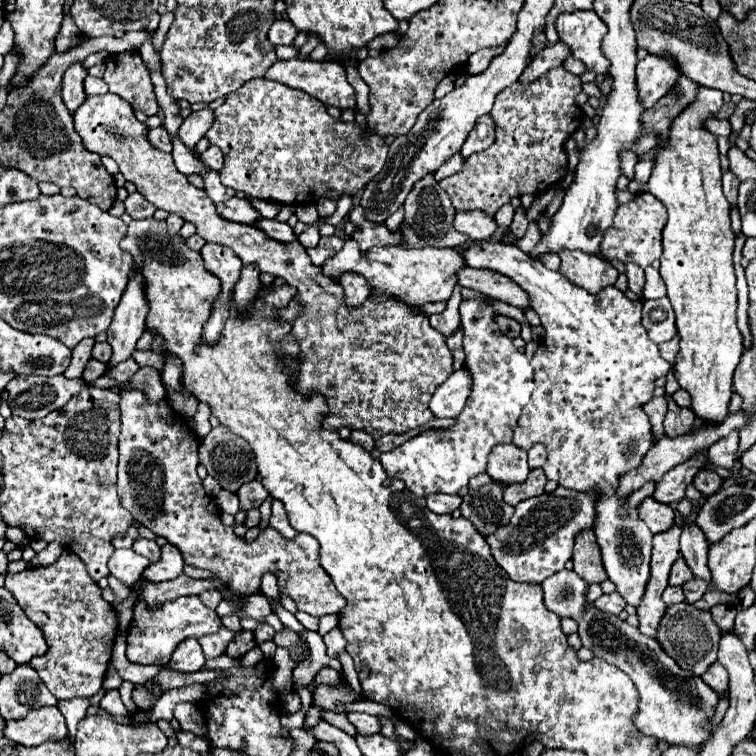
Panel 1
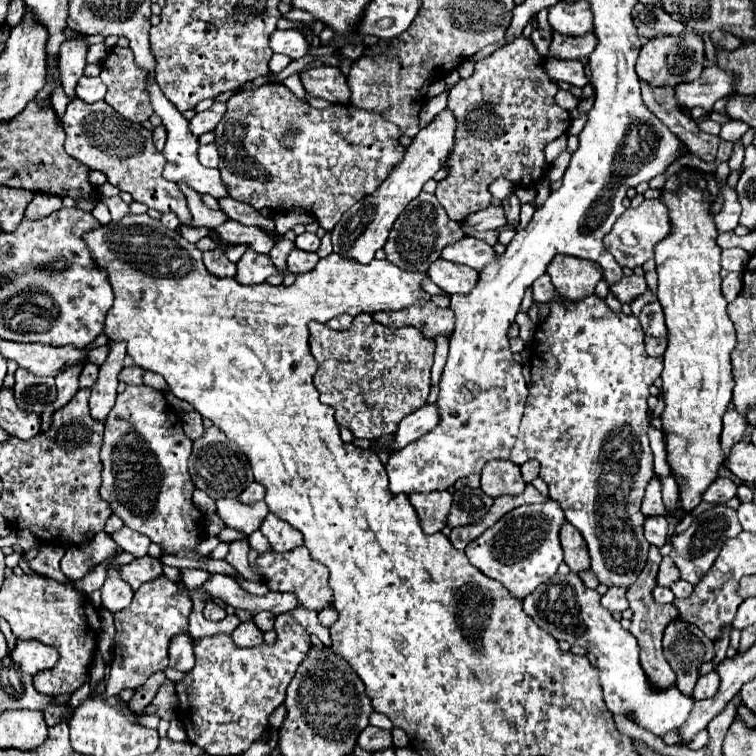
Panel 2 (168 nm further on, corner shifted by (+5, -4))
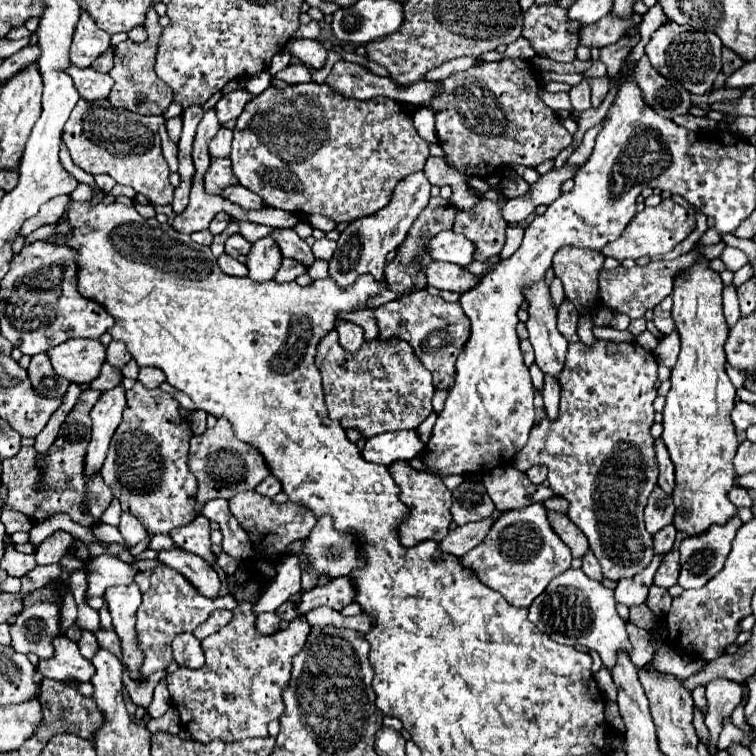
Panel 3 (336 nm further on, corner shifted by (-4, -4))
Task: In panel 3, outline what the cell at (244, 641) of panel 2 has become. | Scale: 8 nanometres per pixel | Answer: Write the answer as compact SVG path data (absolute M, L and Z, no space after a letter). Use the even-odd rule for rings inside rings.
M267 612L267 614L259 614L257 616L257 632L263 634L263 636L269 636L269 634L275 634L279 630L279 618L275 616L275 612Z

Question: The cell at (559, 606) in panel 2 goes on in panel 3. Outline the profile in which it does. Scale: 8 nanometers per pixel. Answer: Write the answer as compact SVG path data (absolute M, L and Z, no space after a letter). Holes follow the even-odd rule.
M569 568L567 572L553 578L543 596L537 596L535 604L529 606L529 620L559 644L587 646L597 650L607 670L615 668L619 652L631 652L625 620L621 620L617 614L613 590L607 590L601 582L591 580L583 570Z

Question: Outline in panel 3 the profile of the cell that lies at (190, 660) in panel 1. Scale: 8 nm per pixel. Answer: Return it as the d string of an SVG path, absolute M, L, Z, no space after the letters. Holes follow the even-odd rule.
M193 634L175 636L175 640L173 640L173 660L179 666L187 666L187 668L193 668L193 670L201 668L205 664L201 642Z

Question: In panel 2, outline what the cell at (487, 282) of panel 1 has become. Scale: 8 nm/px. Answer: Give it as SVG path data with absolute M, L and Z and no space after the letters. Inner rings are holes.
M438 258L428 268L428 278L446 294L468 294L478 282L478 272L462 264L454 264Z

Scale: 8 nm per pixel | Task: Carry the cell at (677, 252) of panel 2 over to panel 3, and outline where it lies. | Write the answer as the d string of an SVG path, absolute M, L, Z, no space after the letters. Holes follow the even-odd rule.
M697 256L695 264L687 270L679 272L673 278L673 320L681 338L681 352L677 364L671 370L671 390L667 394L667 404L663 410L663 442L671 454L675 464L675 482L677 488L673 492L673 502L677 506L673 526L685 534L705 532L711 524L725 524L727 518L735 516L737 508L729 502L727 492L733 488L735 470L733 456L737 452L737 436L731 422L731 410L735 406L737 390L727 376L727 358L725 358L725 340L729 334L723 304L723 280L719 272L709 268L709 260L705 256Z

